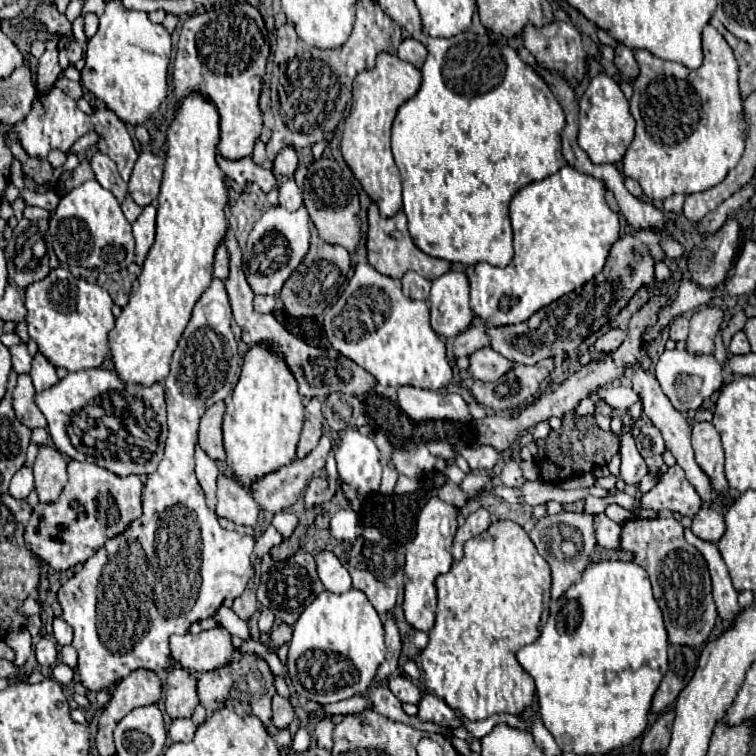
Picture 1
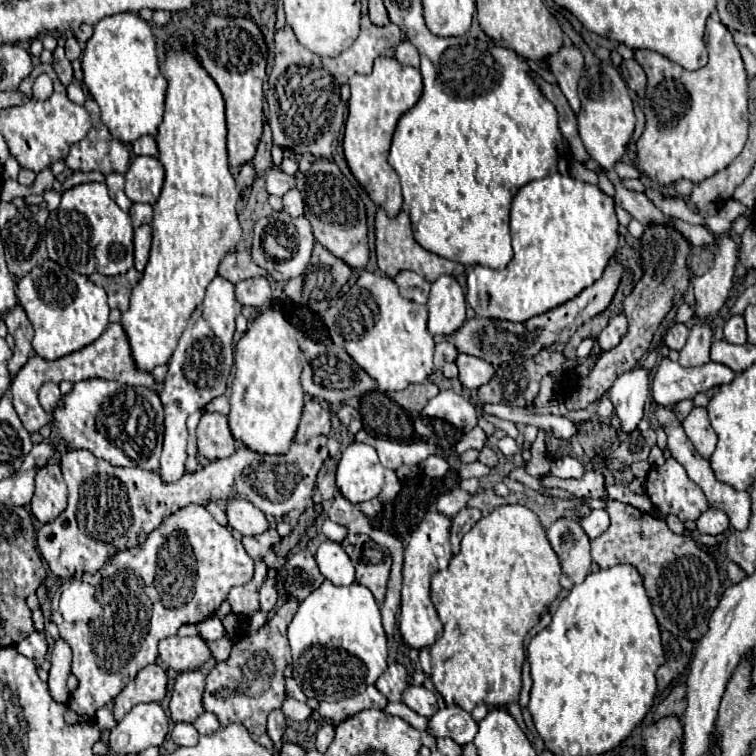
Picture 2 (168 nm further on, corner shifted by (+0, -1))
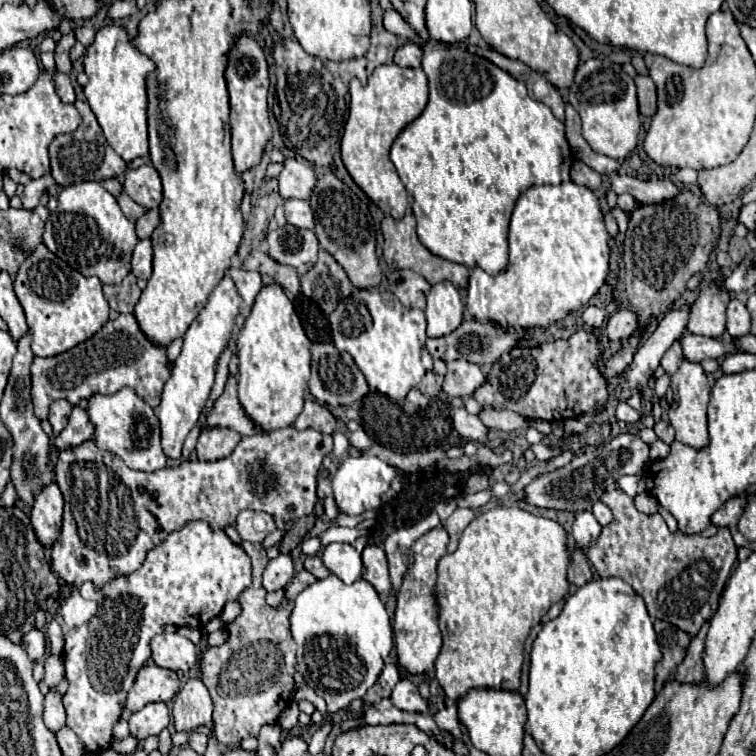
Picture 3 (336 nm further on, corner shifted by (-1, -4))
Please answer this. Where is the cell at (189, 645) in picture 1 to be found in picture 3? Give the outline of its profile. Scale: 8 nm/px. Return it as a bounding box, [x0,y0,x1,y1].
[150,632,198,672]

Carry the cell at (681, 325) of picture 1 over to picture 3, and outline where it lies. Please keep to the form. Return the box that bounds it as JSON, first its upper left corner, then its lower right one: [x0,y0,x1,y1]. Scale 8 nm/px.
[660,340,682,376]

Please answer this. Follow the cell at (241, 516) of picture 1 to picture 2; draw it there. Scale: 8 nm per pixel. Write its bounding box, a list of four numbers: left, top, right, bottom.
[225,497,269,535]

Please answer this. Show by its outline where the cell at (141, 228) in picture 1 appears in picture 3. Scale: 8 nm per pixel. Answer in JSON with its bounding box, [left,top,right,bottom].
[132,240,152,280]

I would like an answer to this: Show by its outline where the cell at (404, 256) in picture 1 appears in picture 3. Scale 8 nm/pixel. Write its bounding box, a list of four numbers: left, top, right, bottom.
[382,212,468,288]

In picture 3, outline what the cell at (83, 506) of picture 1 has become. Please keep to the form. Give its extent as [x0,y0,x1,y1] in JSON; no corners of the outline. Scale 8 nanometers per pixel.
[52,426,332,588]

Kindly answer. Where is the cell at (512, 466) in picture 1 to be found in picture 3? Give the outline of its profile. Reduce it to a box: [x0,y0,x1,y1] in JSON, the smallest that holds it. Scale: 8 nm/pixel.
[588,490,736,636]

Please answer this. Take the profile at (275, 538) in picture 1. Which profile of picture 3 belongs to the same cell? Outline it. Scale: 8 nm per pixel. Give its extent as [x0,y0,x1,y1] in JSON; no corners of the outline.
[200,542,316,746]

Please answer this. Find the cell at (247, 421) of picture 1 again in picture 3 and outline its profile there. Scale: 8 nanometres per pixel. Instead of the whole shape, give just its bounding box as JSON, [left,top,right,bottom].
[236,282,310,432]

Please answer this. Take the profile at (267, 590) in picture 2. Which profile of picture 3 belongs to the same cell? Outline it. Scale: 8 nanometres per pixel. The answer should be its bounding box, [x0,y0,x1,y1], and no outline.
[264,554,294,592]

